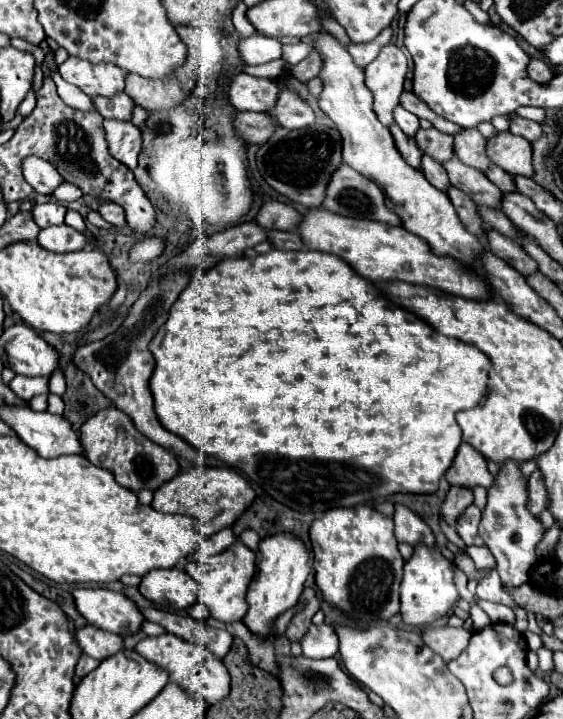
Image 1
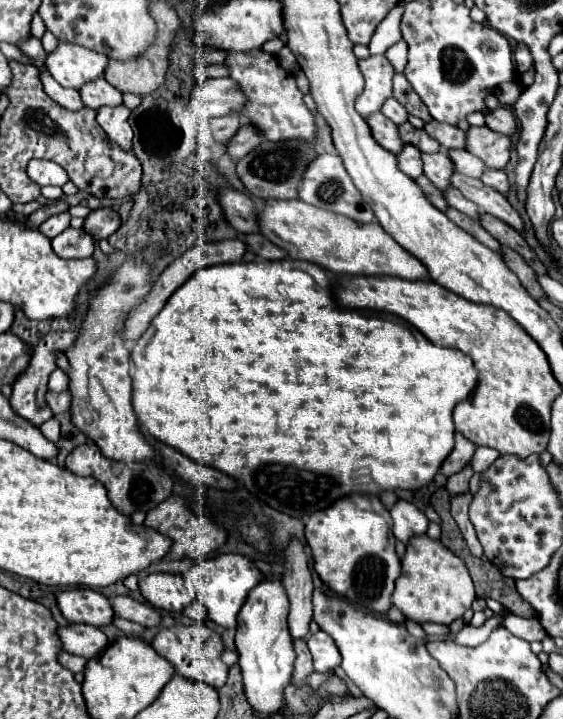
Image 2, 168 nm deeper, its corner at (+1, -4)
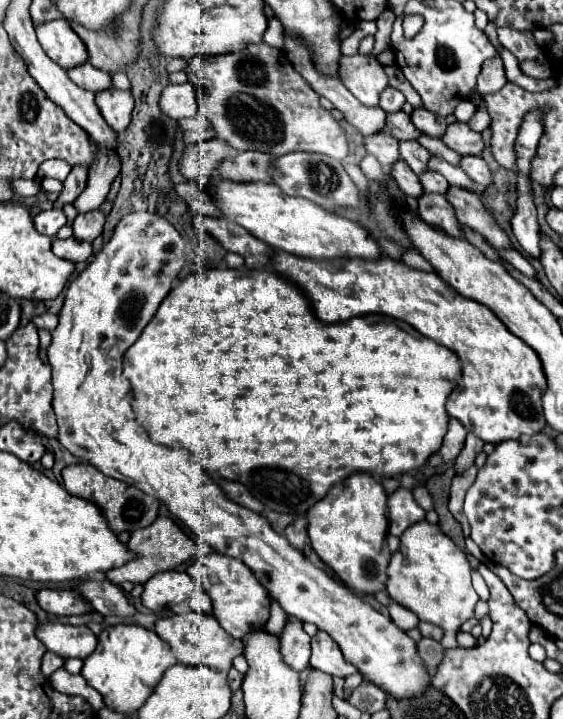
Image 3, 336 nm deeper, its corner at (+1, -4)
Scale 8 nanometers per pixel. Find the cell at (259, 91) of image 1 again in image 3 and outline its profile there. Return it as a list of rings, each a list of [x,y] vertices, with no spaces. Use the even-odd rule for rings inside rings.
[[[191,82],[169,84],[167,90],[163,90],[159,104],[163,106],[163,112],[175,120],[193,118],[197,114],[197,92],[199,90]]]

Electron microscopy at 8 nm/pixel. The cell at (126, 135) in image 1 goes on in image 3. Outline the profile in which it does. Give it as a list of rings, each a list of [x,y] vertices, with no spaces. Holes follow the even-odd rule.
[[[117,88],[103,90],[95,94],[95,102],[101,110],[101,116],[105,118],[105,122],[113,132],[123,132],[131,124],[131,112],[133,112],[131,92],[123,92]]]

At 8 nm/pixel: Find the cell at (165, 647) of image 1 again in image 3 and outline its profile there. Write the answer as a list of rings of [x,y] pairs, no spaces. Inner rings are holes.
[[[187,612],[187,614],[175,614],[171,618],[159,618],[155,622],[155,632],[161,640],[165,640],[171,650],[175,652],[177,660],[185,666],[207,666],[213,670],[229,672],[231,660],[239,654],[243,654],[241,640],[231,638],[219,622],[215,622],[213,614],[199,614],[199,612]]]

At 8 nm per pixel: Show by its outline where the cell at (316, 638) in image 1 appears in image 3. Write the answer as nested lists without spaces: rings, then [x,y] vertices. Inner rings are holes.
[[[319,630],[311,640],[311,666],[341,678],[355,674],[355,668],[343,660],[339,646],[323,630]]]

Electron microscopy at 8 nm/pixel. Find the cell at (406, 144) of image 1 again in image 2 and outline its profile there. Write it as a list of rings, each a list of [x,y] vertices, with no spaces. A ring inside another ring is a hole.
[[[379,112],[379,114],[371,114],[371,118],[365,118],[365,120],[369,122],[369,128],[373,130],[375,142],[381,142],[381,146],[383,146],[385,150],[389,150],[389,152],[401,150],[403,142],[401,142],[401,138],[399,138],[399,134],[397,134],[397,126],[395,126],[389,118],[385,118],[385,116]]]

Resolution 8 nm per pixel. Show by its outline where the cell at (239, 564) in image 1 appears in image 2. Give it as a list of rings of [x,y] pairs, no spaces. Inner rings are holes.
[[[219,554],[215,558],[201,560],[187,574],[195,582],[197,598],[205,606],[209,606],[209,620],[213,620],[217,626],[223,626],[223,628],[237,626],[237,614],[243,606],[243,600],[247,600],[249,590],[263,580],[263,574],[255,566],[255,562],[241,554]]]

